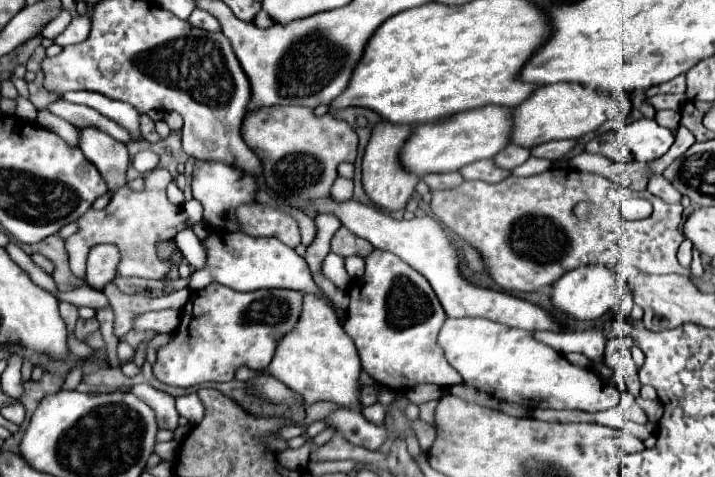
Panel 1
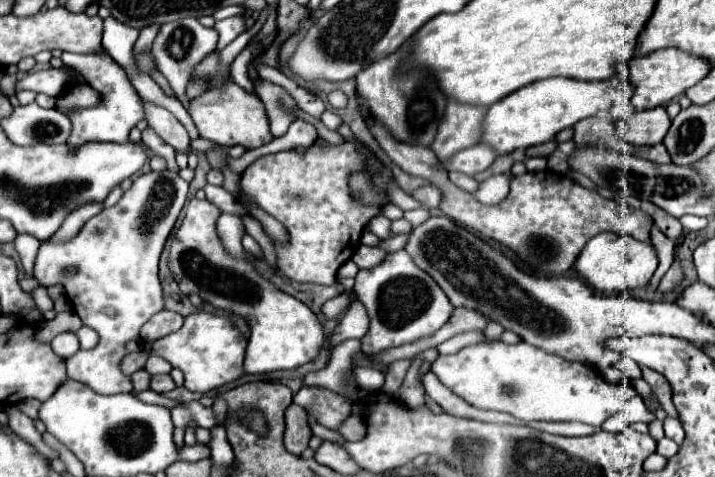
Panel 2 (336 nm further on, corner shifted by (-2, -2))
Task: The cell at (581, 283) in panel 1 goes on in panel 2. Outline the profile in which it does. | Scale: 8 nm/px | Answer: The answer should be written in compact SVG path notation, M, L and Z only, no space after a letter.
M600 233L592 237L586 247L582 249L580 257L576 259L574 269L578 275L598 293L604 295L618 295L628 289L638 289L648 285L654 271L658 267L656 253L650 243L640 243L630 235L618 235L618 233Z

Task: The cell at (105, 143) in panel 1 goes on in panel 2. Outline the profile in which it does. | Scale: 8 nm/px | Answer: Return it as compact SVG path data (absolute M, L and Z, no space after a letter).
M30 103L30 105L24 105L24 107L16 107L14 113L6 121L2 121L2 129L6 131L10 141L14 141L16 145L32 145L32 143L38 143L38 141L54 145L54 143L66 143L68 141L70 131L72 131L72 123L58 109L42 109L40 105Z

